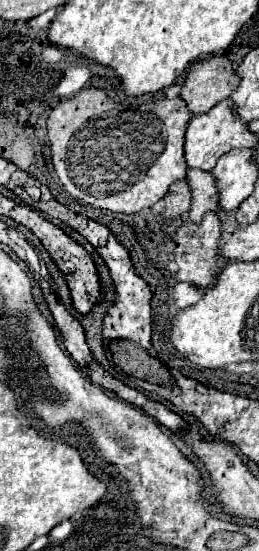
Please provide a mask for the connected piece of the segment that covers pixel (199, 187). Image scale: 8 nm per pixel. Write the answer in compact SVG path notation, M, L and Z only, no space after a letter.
M187 170L185 180L191 190L191 210L189 218L191 222L201 222L203 214L209 210L219 210L219 196L215 182L211 180L211 172L201 172L201 170Z

